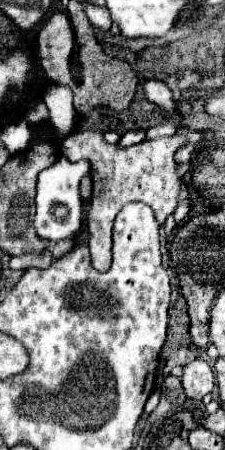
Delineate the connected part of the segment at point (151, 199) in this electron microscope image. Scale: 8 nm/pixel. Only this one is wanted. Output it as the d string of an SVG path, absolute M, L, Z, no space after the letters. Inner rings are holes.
M79 130L63 140L63 156L67 160L89 160L91 162L91 178L93 178L93 194L87 210L87 230L89 230L89 250L91 264L95 270L105 272L111 266L111 230L113 220L119 210L135 200L151 206L159 224L165 224L167 216L171 216L179 204L179 192L185 184L177 172L175 154L179 148L187 144L183 134L175 134L169 138L143 140L133 146L109 144L103 138L101 130ZM99 184L99 188L95 188Z

